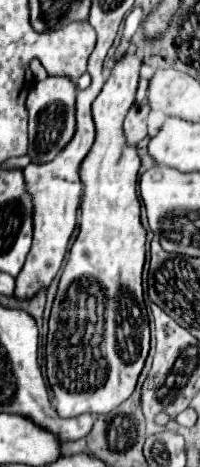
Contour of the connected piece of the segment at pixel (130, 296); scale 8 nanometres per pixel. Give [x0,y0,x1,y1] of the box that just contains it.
[46,52,150,418]

